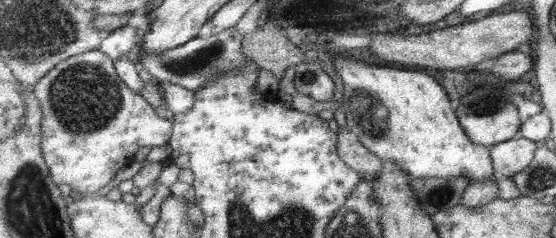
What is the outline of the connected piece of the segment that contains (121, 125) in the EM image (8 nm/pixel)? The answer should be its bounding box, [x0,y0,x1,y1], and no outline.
[34,49,174,204]

